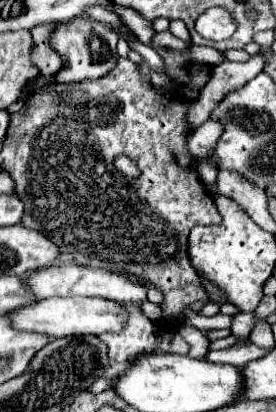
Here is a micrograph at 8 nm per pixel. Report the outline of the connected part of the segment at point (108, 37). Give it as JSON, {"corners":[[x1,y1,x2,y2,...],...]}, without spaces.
{"corners":[[75,17,69,25,59,27,51,43,53,49,65,59,65,67,59,71,59,75,55,75,59,83,85,83,91,79,101,79,103,75,109,75,119,61,117,33,89,17]]}

